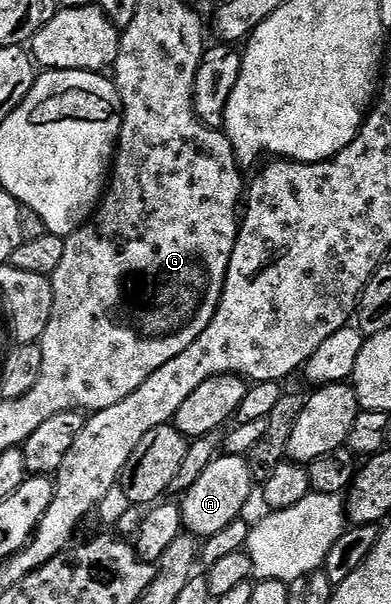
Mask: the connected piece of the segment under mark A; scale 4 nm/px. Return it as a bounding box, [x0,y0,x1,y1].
[181,453,254,539]

